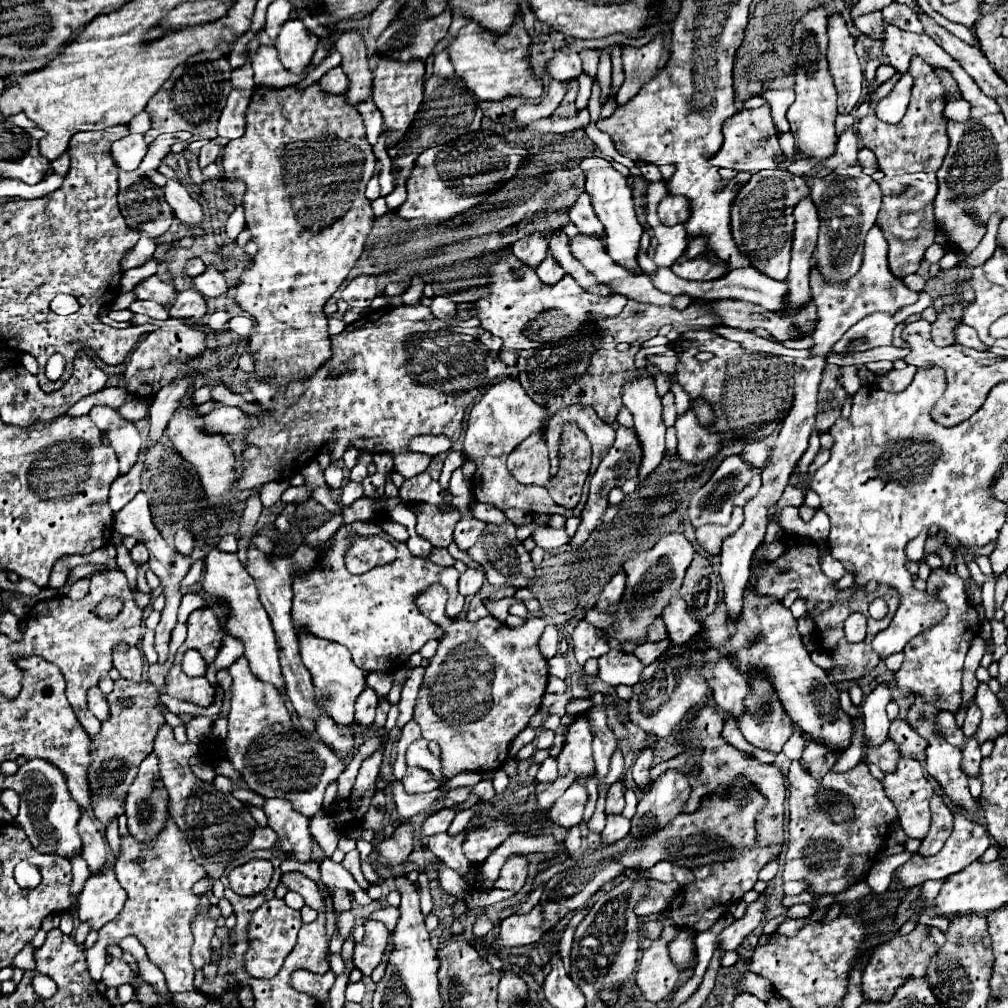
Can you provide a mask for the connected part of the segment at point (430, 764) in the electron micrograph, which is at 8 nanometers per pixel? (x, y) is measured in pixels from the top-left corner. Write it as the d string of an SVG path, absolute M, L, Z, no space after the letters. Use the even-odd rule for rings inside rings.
M424 738L415 741L406 751L406 763L410 767L428 769L434 777L442 779L442 765L440 759L435 757L428 748L428 741Z

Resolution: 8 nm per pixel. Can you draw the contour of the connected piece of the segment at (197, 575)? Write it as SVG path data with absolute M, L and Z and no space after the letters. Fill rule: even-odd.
M200 559L199 561L196 561L194 564L192 564L188 573L181 582L181 588L192 586L201 580L203 565L204 559Z

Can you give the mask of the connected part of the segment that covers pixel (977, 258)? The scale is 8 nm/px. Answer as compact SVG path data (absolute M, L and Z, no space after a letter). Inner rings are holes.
M994 215L992 221L988 221L988 231L986 231L984 239L980 241L980 245L978 245L964 261L960 261L958 267L968 267L968 269L972 269L974 265L984 265L984 263L992 257L992 253L994 253L994 249L996 249L996 231L998 231L998 223L1000 223L1000 217Z

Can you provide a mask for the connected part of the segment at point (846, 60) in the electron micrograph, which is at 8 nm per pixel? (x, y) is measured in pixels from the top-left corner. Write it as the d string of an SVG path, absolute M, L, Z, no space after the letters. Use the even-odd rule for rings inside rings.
M832 13L828 17L828 63L832 69L832 77L836 81L837 110L840 114L849 114L852 107L856 107L862 97L862 77L864 75L862 75L862 65L854 51L854 45L856 45L856 39L850 35L850 29L844 17L840 13Z

